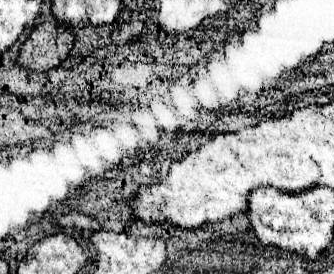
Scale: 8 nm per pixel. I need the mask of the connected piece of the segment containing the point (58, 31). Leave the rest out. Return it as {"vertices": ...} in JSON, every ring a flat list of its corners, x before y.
{"vertices":[[58,22,38,24,20,48,18,64,30,70,50,70,66,60,74,46,74,30,70,26,58,26]]}

